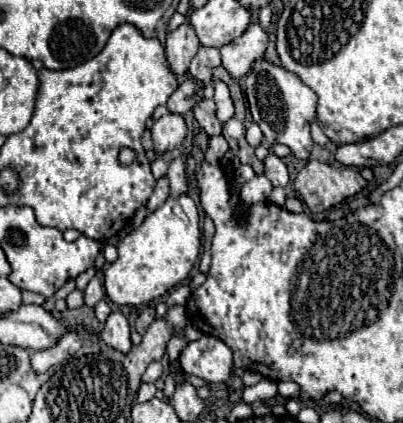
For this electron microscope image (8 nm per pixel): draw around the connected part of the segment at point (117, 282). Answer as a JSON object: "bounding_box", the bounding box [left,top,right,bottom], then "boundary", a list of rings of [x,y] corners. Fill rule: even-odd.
{"bounding_box":[103,194,201,306],"boundary":[[[185,194],[179,198],[167,198],[161,208],[151,212],[143,224],[127,234],[117,246],[119,258],[103,270],[107,296],[119,306],[141,306],[165,296],[187,278],[193,260],[199,256],[199,248],[201,232],[195,202]]]}

